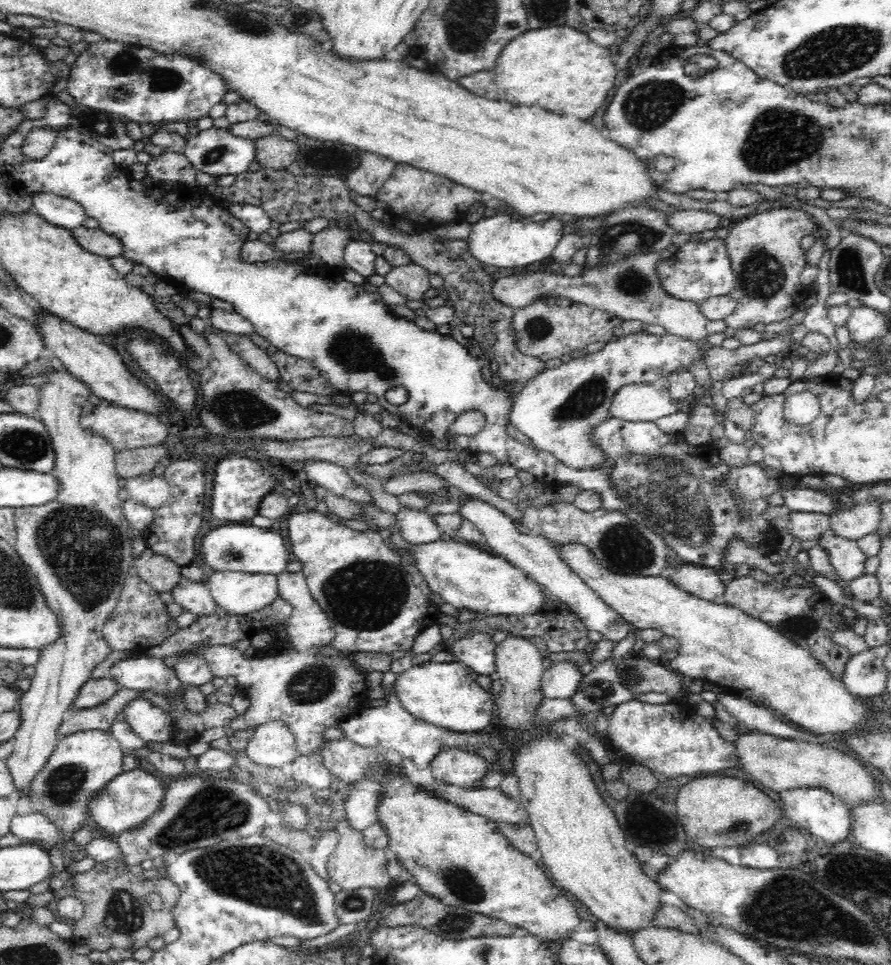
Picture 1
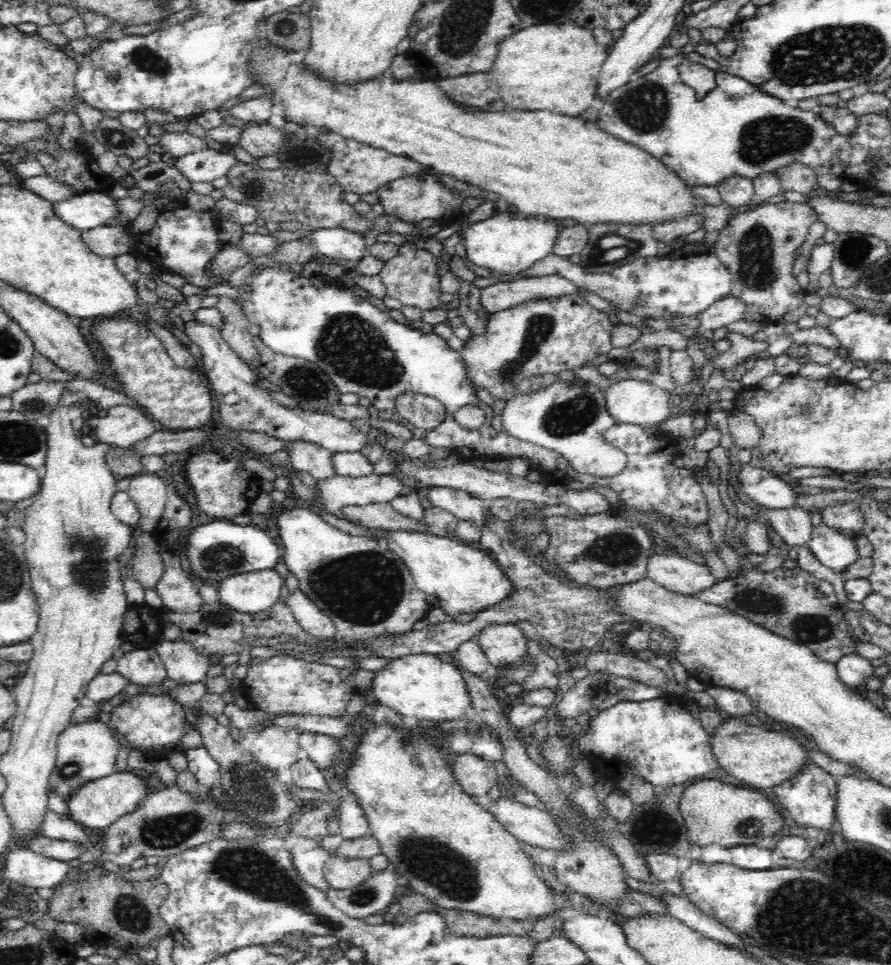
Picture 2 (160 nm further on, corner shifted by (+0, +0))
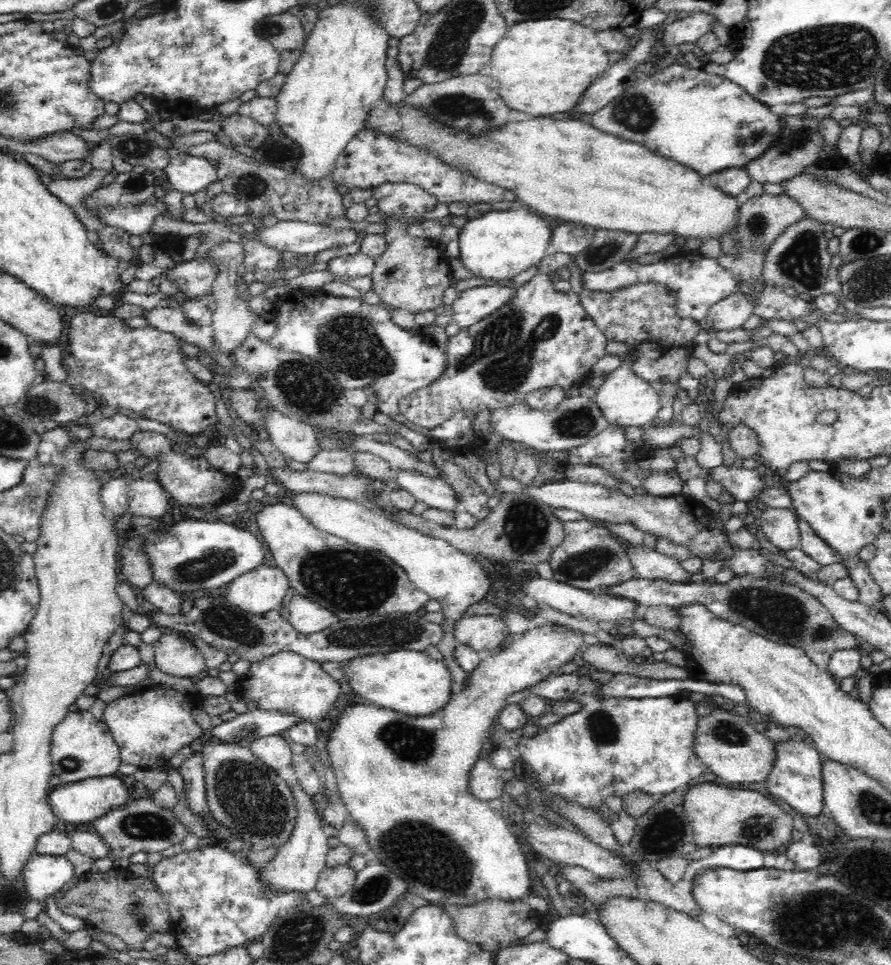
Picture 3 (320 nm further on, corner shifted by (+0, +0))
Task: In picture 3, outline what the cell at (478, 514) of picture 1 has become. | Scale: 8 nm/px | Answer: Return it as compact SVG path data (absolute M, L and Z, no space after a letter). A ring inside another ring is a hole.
M395 473L396 484L410 492L418 502L424 502L429 508L456 511L464 507L454 495L454 489L441 478L423 476L414 473Z

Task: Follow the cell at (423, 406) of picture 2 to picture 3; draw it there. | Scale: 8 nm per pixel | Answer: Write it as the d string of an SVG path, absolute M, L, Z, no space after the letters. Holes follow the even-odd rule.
M537 272L530 281L515 288L515 295L502 308L495 310L492 314L486 316L486 318L475 322L466 329L461 328L460 332L455 336L449 336L445 342L445 358L448 358L448 366L446 366L444 376L434 381L432 385L425 386L424 389L418 389L413 393L404 395L398 400L398 410L402 413L402 420L405 423L428 433L430 429L433 430L436 427L440 427L444 422L461 419L462 415L468 411L480 412L484 408L493 411L498 407L514 406L515 403L525 403L526 394L530 394L532 390L559 386L562 390L566 391L572 388L572 386L580 387L584 380L589 377L592 366L606 354L605 348L608 341L606 335L595 324L592 317L586 314L585 307L581 305L580 298L578 298L577 294L563 293L556 290L551 273L544 274Z

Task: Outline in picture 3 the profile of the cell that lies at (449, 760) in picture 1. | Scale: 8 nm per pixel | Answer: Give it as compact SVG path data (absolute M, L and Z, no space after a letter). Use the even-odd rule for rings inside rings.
M486 755L481 756L472 766L468 778L468 789L474 798L487 803L500 798L505 784L500 773L500 769L496 768Z

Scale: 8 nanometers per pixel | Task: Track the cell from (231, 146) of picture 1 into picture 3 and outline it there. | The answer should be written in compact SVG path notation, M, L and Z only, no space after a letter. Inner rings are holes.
M173 153L170 162L163 169L172 188L182 194L193 195L217 180L217 167L209 159L186 153Z

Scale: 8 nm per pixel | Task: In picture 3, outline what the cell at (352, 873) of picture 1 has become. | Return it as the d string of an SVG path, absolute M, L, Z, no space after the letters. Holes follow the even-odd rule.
M348 864L325 867L318 877L315 889L326 898L338 898L353 887L356 873Z

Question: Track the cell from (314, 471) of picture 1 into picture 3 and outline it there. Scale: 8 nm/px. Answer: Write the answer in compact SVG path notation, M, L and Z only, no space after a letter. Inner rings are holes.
M273 409L269 414L269 440L288 460L310 464L310 460L320 452L318 439L311 424L291 419Z

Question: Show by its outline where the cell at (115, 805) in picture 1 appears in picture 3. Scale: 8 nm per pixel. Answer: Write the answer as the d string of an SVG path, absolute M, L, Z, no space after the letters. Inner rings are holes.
M90 778L83 781L60 784L49 792L49 805L54 816L66 826L85 827L97 818L104 817L111 810L120 809L128 800L128 788L120 778Z

